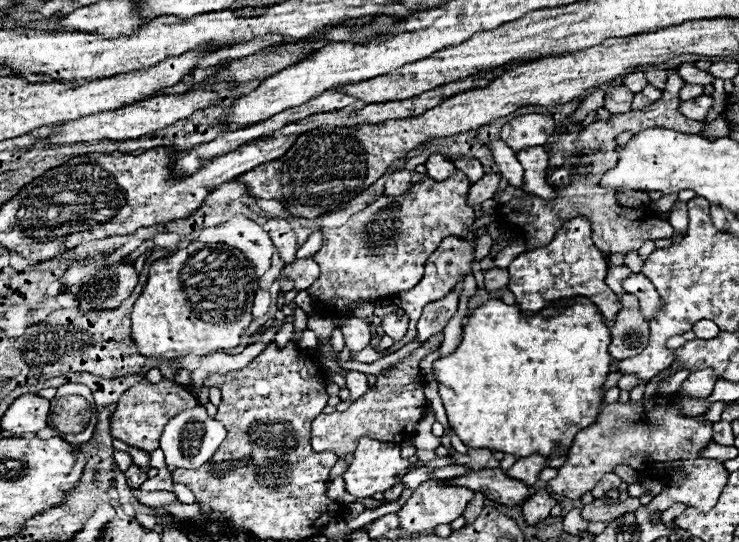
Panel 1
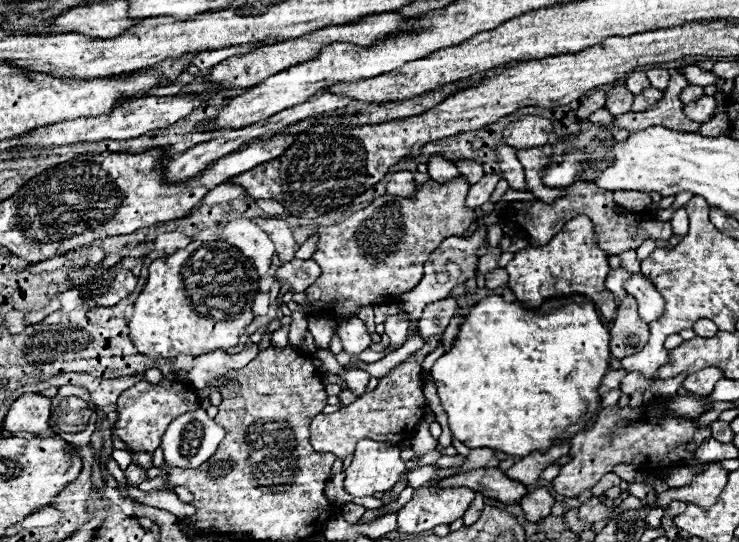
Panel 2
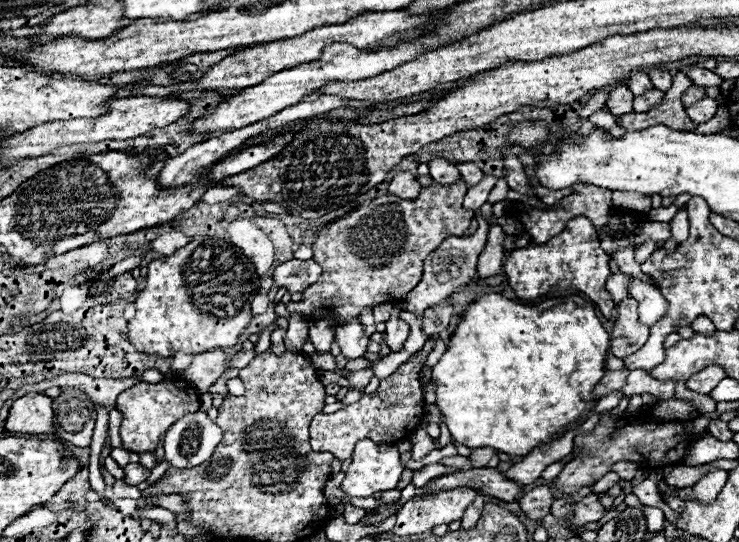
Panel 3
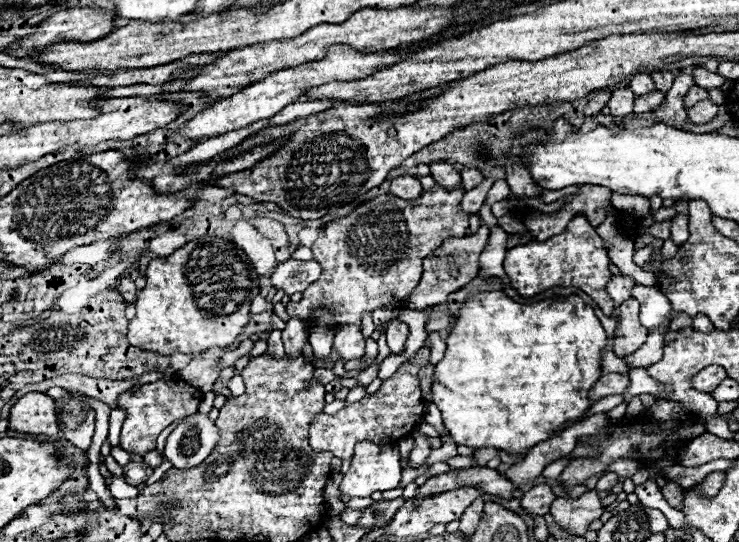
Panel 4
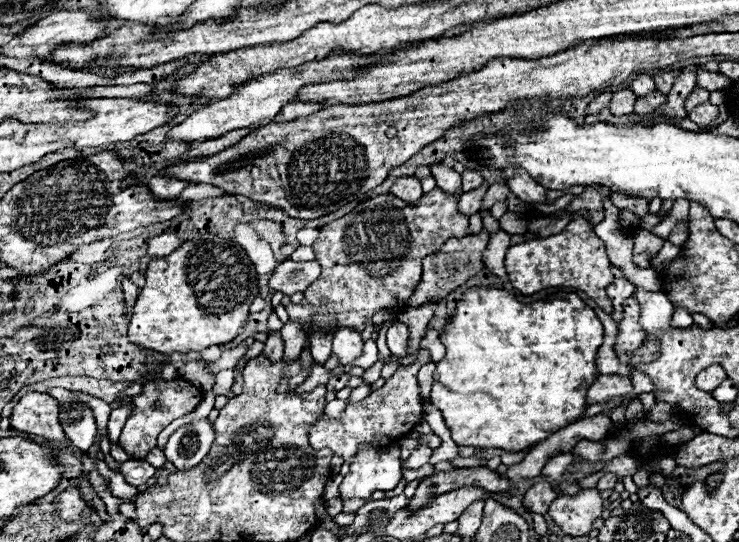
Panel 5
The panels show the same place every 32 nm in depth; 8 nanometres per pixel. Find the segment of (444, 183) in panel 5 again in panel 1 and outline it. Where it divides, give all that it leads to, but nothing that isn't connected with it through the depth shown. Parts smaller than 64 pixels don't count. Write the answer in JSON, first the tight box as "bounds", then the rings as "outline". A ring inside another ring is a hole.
{"bounds":[426,154,456,182],"outline":[[[432,154],[432,156],[428,158],[426,166],[428,166],[428,176],[434,178],[434,180],[438,180],[438,182],[450,178],[450,176],[456,172],[454,164],[452,164],[448,158],[444,158],[442,154]]]}

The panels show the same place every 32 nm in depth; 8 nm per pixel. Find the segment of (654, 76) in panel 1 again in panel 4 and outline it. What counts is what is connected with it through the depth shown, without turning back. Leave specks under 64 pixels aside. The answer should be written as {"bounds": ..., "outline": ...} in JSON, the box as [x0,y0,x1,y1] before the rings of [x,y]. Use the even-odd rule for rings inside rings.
{"bounds":[652,72,674,92],"outline":[[[652,72],[652,80],[656,84],[656,90],[668,92],[674,84],[674,74],[672,72]]]}

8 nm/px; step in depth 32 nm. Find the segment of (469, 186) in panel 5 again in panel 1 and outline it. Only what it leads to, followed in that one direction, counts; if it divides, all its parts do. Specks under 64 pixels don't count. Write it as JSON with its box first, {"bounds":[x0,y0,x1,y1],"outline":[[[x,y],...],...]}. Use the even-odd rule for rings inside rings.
{"bounds":[454,158,484,184],"outline":[[[460,158],[460,160],[454,160],[454,162],[462,162],[458,168],[468,176],[470,184],[478,182],[478,180],[480,180],[480,176],[484,176],[482,164],[480,164],[478,160],[474,160],[474,158]]]}

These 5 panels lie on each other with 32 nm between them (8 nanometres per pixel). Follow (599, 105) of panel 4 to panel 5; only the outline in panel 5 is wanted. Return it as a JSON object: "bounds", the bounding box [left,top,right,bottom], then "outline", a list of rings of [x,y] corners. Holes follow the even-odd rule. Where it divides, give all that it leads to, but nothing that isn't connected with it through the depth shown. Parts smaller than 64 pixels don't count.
{"bounds":[586,92,612,114],"outline":[[[604,92],[604,94],[596,96],[596,98],[588,104],[586,112],[588,112],[588,114],[598,114],[598,112],[602,112],[602,110],[610,104],[610,100],[612,100],[612,92]]]}

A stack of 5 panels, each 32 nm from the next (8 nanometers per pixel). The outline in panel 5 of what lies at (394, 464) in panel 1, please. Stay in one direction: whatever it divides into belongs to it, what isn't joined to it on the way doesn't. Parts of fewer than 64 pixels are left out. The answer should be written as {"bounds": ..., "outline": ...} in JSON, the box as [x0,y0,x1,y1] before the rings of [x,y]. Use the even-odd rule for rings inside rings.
{"bounds":[340,446,402,500],"outline":[[[362,446],[352,460],[350,472],[340,484],[340,498],[368,500],[376,490],[392,490],[402,478],[398,446]]]}

